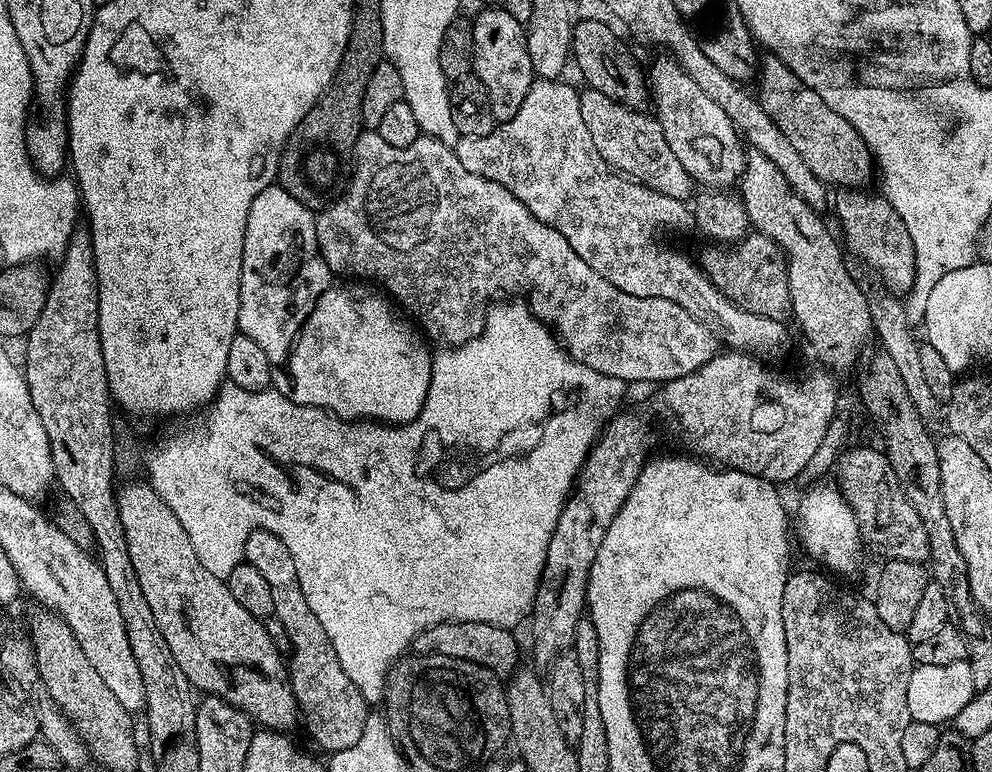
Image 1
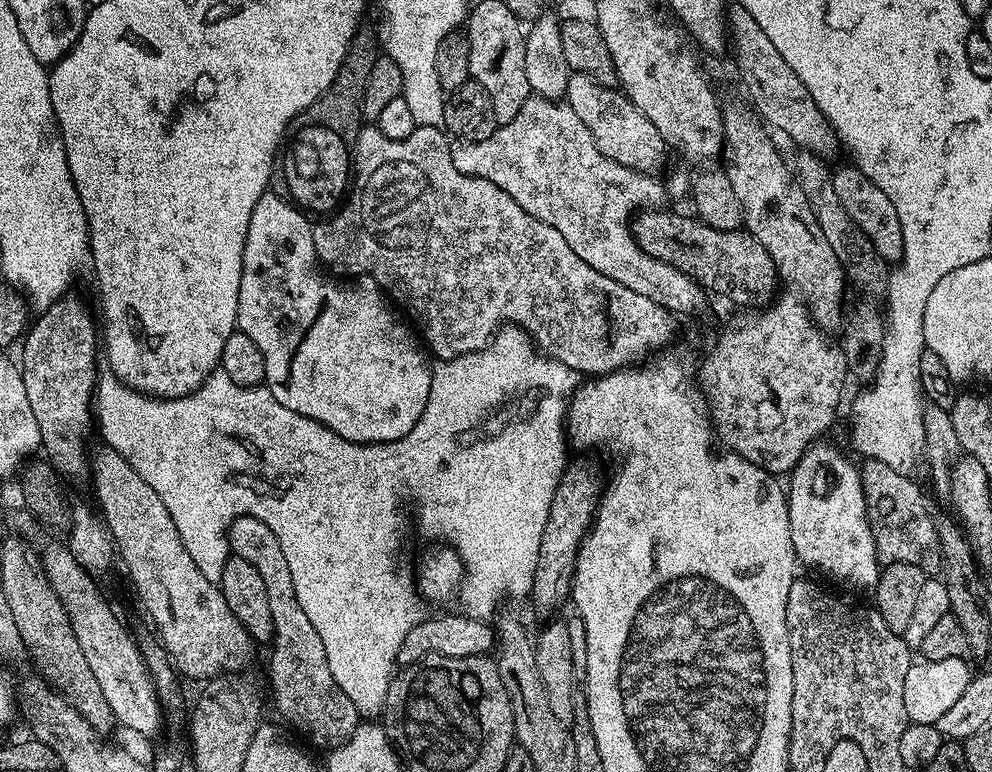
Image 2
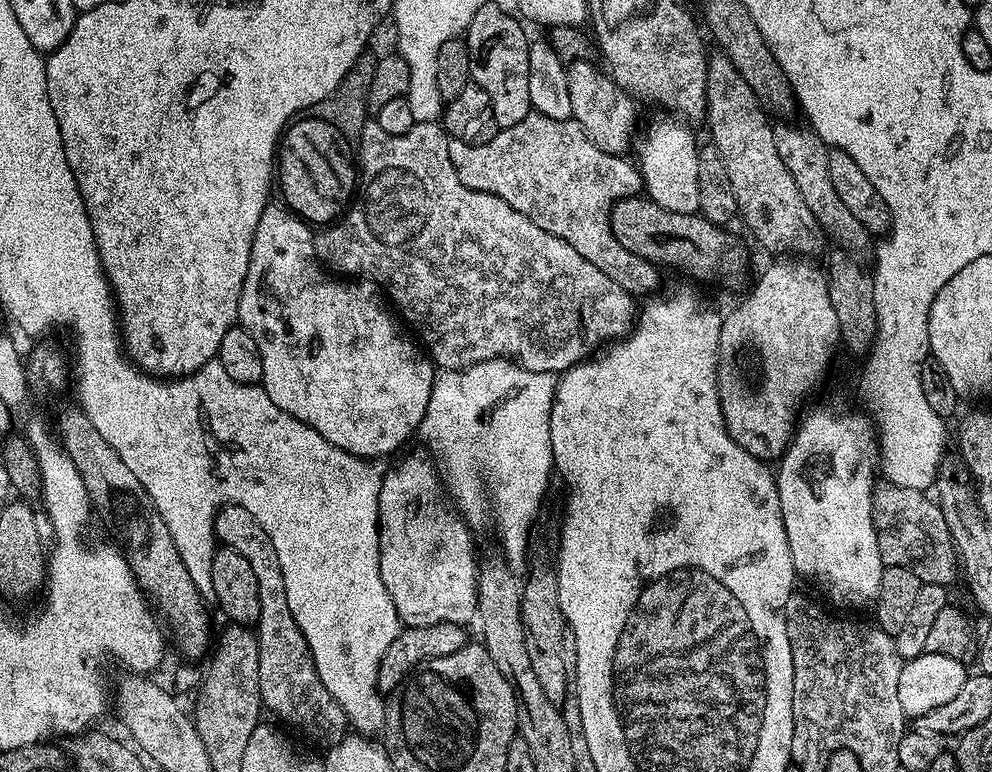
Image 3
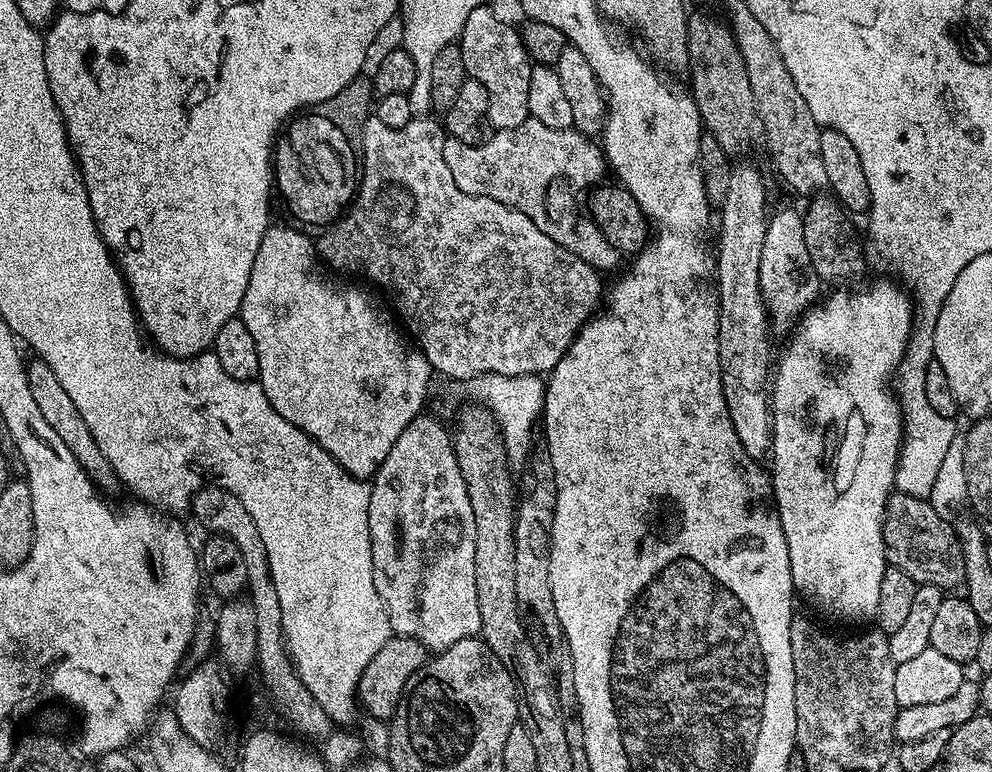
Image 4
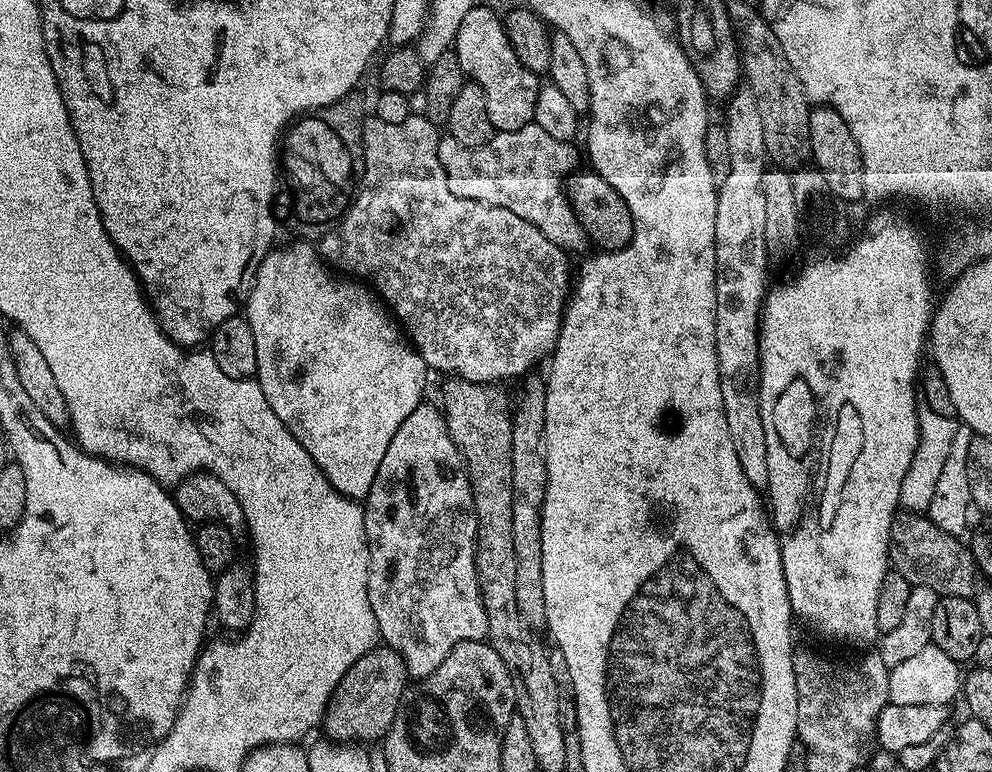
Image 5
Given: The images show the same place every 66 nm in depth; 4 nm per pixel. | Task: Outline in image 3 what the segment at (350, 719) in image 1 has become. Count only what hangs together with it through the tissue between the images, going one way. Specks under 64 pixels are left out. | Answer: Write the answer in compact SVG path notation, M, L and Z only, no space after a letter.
M226 504L216 514L216 539L223 547L238 550L250 566L254 566L254 578L258 578L258 602L260 616L254 625L258 642L259 681L261 702L268 712L309 736L316 744L331 746L342 742L350 725L342 706L322 686L316 673L316 663L308 649L306 638L290 614L286 602L286 582L282 582L282 566L278 566L278 554L274 554L272 533L250 510L237 504Z

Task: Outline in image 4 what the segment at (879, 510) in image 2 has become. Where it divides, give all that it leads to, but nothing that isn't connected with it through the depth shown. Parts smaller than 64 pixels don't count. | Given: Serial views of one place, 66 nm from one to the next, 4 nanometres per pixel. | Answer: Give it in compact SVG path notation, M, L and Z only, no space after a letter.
M893 491L884 507L884 547L889 565L902 574L910 574L916 585L929 584L945 590L956 590L964 582L964 555L960 540L956 537L956 529L947 519L941 517L923 496L911 496Z

